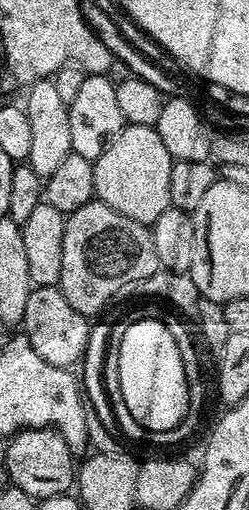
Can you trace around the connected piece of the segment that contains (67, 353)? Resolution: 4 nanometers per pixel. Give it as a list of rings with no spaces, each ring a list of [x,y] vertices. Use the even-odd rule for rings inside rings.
[[[34,286],[31,289],[28,296],[28,308],[24,308],[21,325],[26,326],[24,337],[32,344],[32,348],[36,348],[41,359],[48,360],[48,364],[56,366],[70,368],[74,363],[81,363],[83,361],[82,353],[88,350],[92,342],[92,326],[87,315],[76,312],[76,308],[72,308],[72,304],[68,304],[64,292],[58,286]]]

